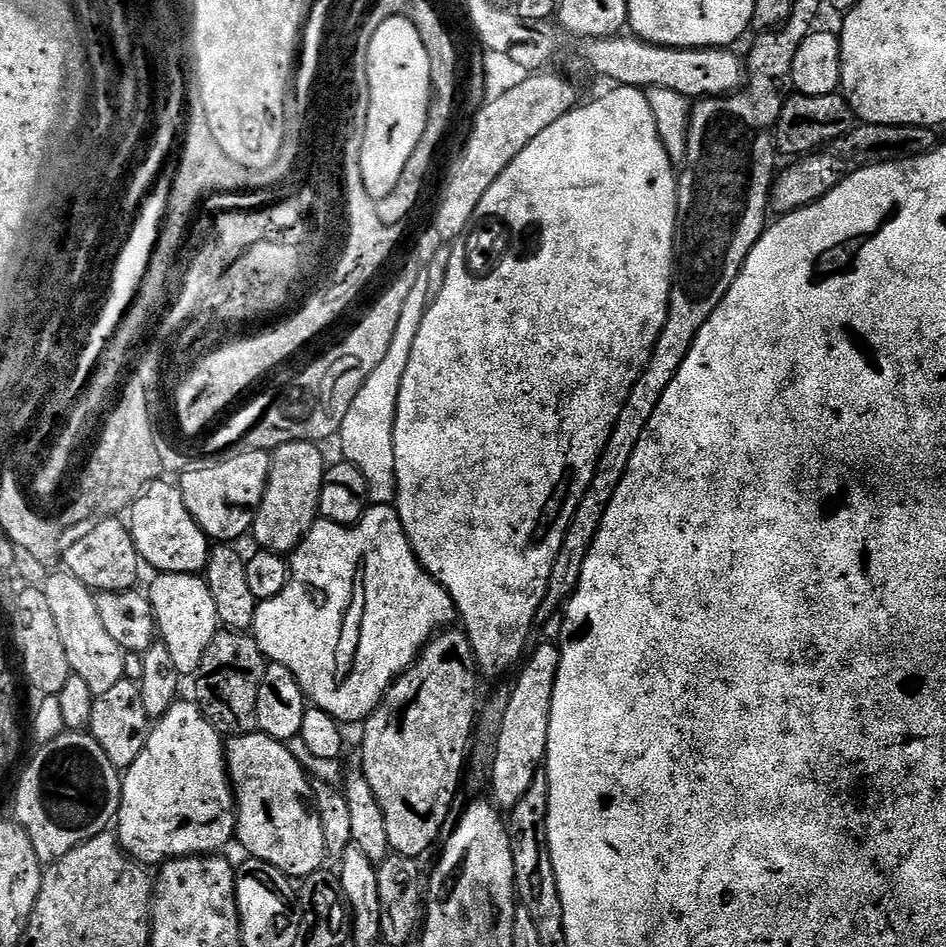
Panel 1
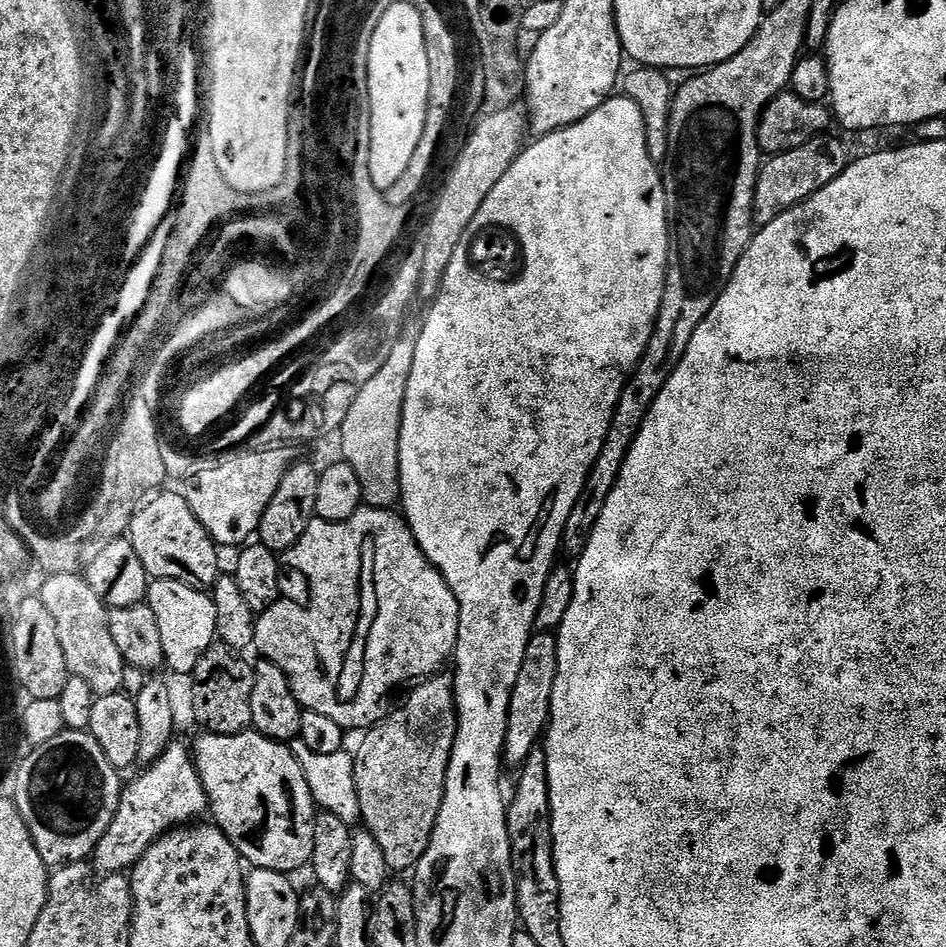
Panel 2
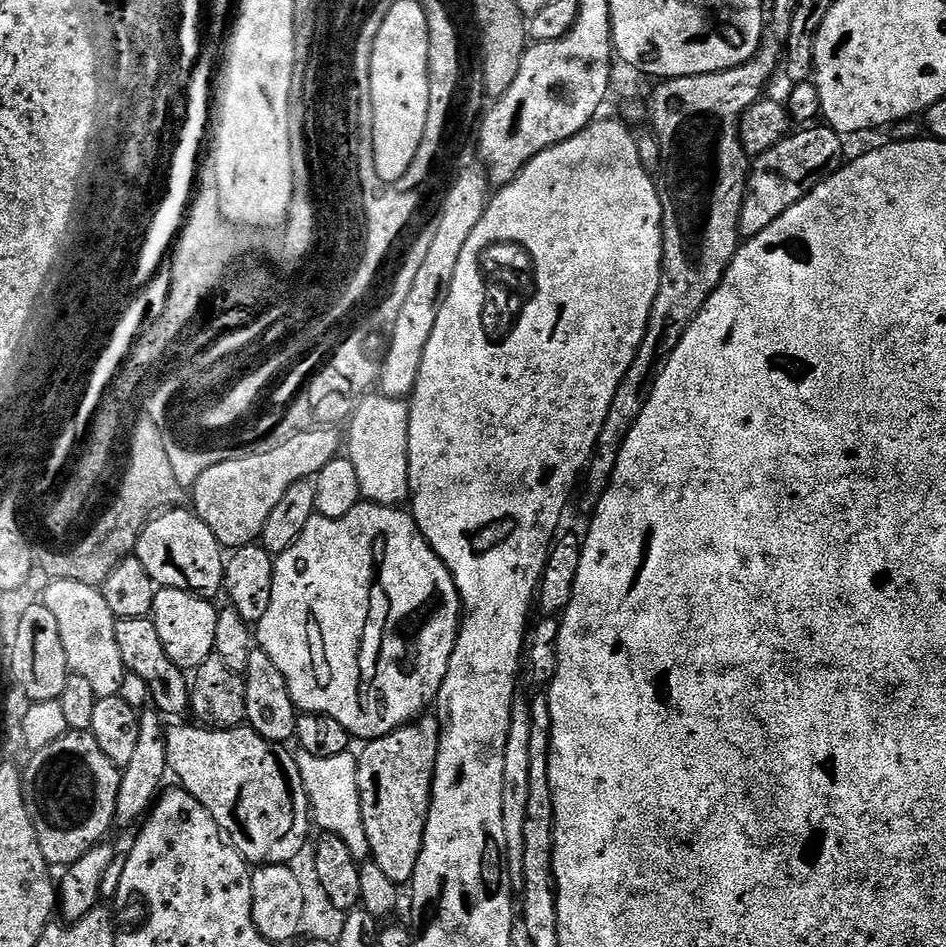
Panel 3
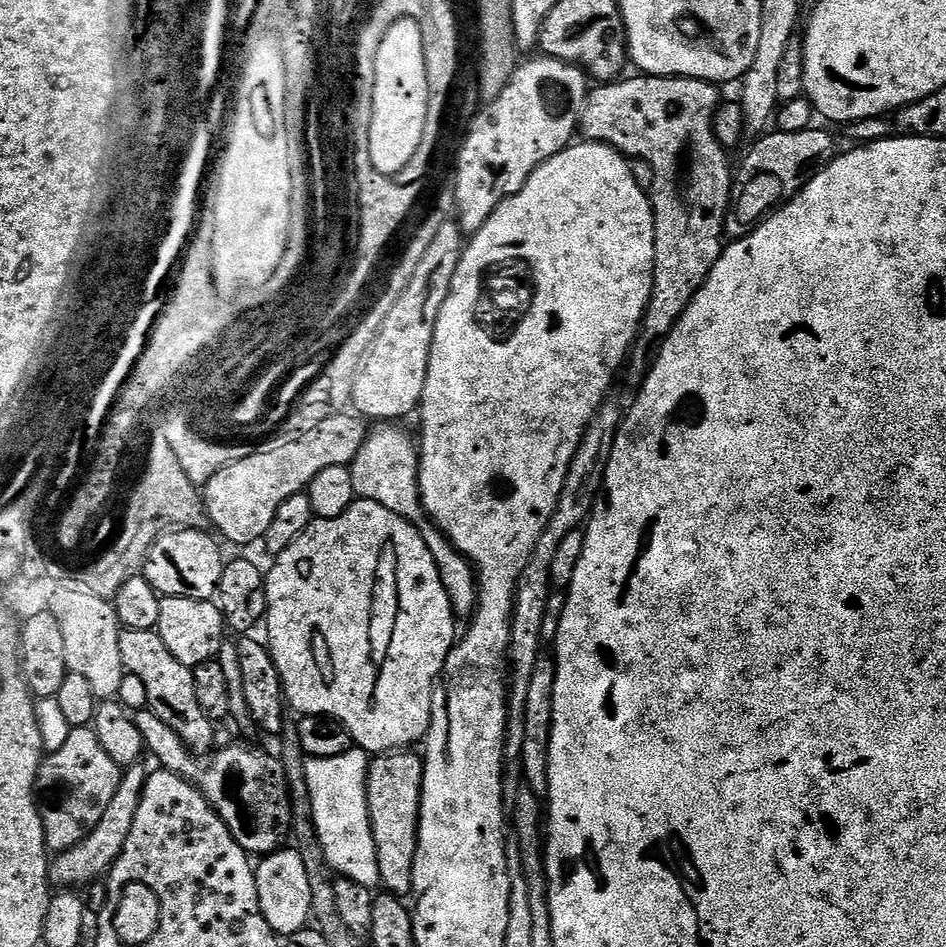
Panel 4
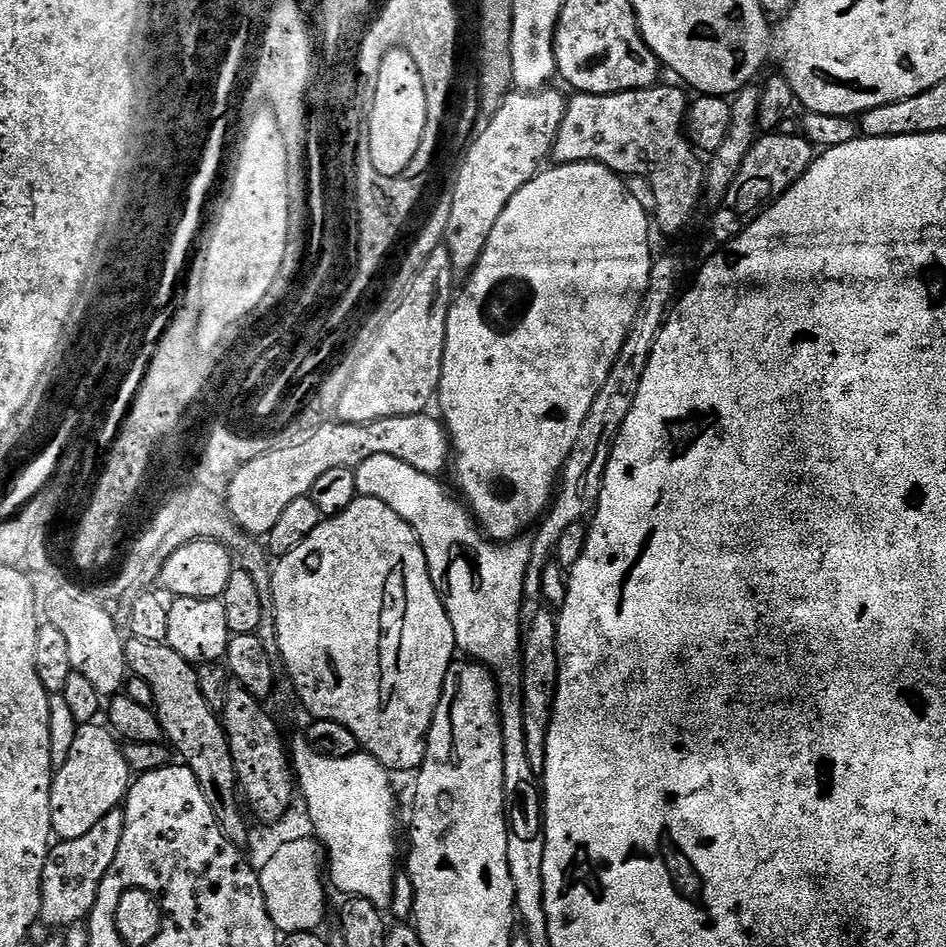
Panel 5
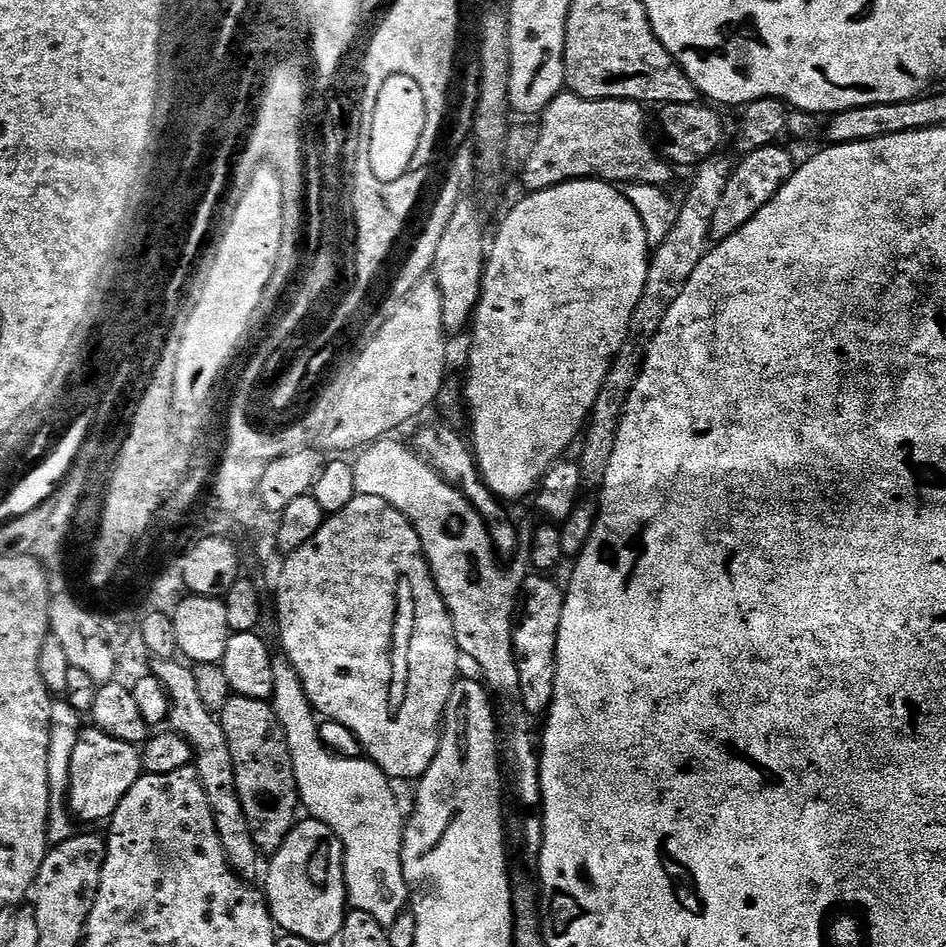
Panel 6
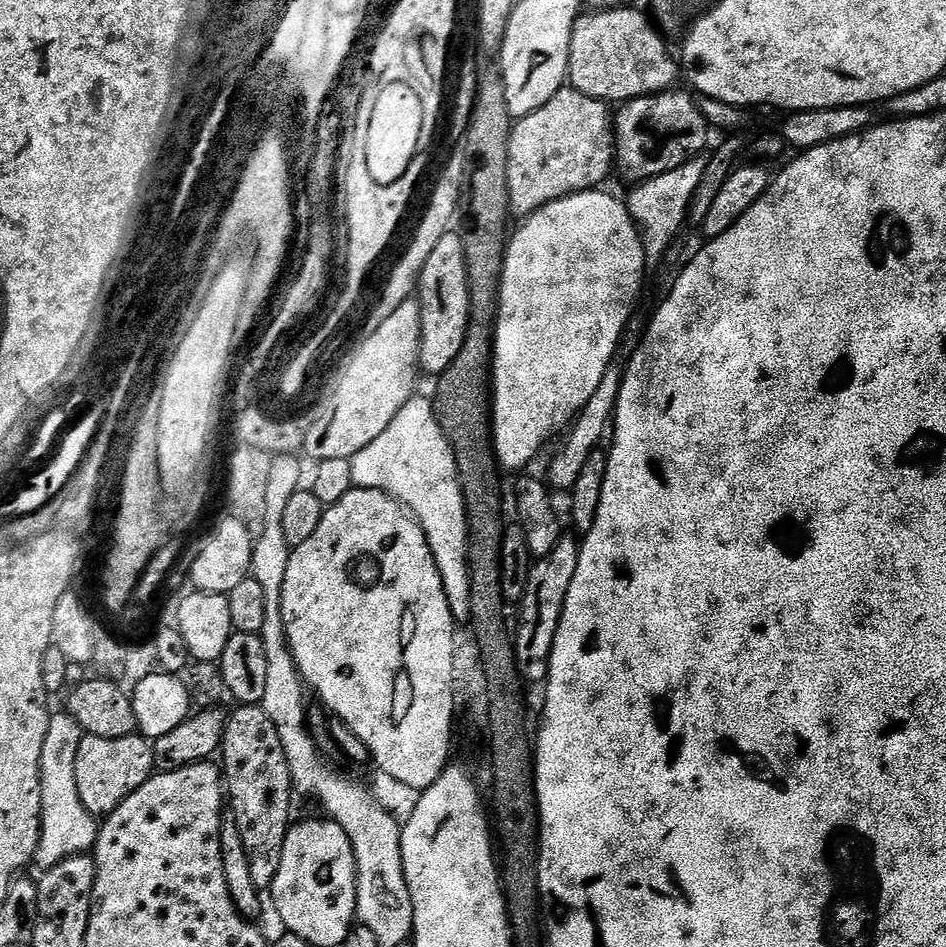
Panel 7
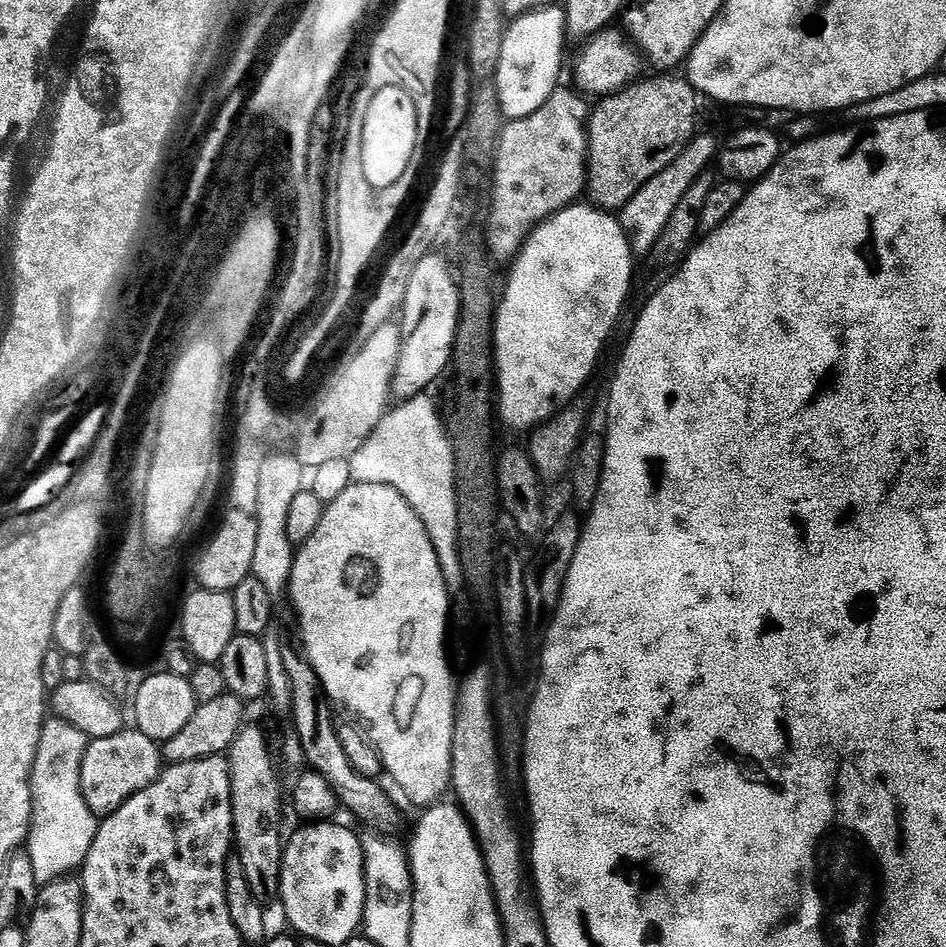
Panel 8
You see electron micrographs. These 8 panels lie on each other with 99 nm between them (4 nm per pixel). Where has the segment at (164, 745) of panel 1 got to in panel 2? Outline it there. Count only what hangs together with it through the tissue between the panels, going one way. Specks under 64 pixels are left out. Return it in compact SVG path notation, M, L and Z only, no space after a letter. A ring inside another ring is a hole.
M180 742L172 743L164 751L162 758L151 761L145 768L148 769L141 776L136 776L129 784L127 781L123 785L120 793L120 805L114 814L114 822L110 822L106 834L102 834L102 838L96 844L95 852L90 857L95 871L101 877L127 873L136 867L136 863L142 858L142 854L146 854L146 850L150 850L152 843L159 840L164 833L171 832L177 826L191 825L203 817L200 816L203 812L205 815L209 811L208 795L200 781L196 761L189 745L187 748L186 745L180 744Z

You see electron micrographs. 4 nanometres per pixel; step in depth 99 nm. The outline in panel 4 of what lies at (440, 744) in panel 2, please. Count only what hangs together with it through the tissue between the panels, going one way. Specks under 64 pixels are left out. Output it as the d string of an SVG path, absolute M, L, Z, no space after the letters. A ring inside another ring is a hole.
M401 750L380 754L368 765L368 813L376 842L380 883L391 895L401 898L413 895L414 854L420 841L418 830L424 762L414 753L412 750Z

